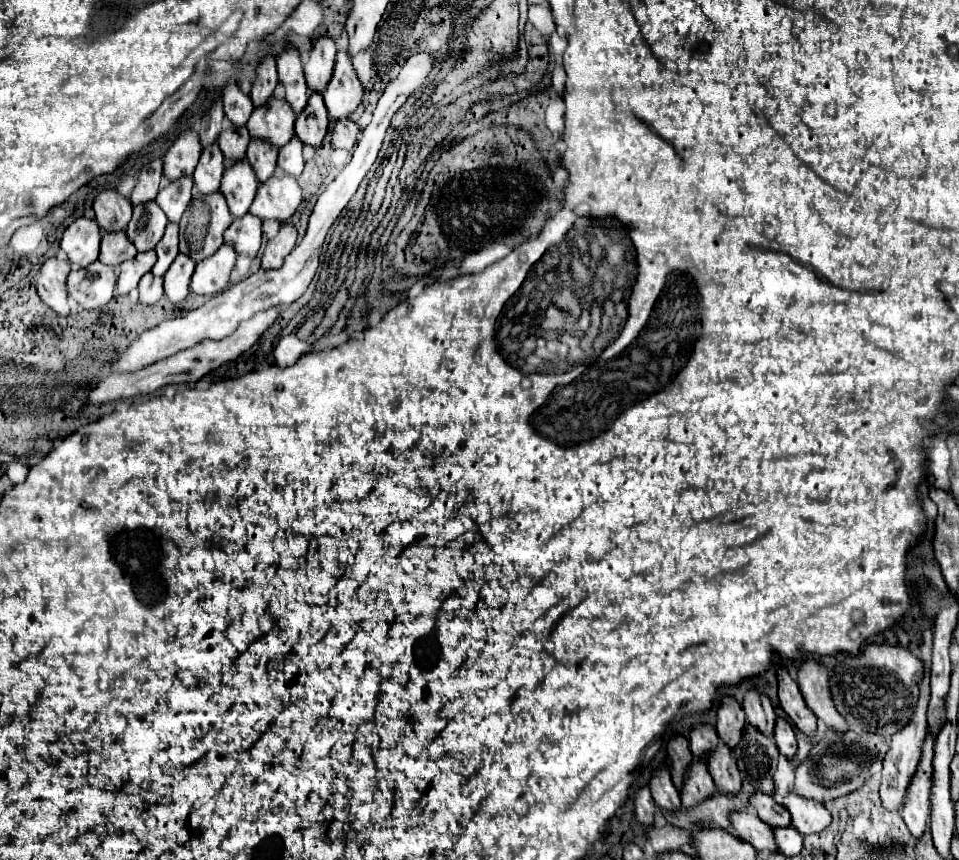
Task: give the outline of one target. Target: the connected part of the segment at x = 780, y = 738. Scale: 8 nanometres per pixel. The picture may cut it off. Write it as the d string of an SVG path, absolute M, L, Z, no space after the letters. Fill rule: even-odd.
M777 717L775 721L775 731L773 731L773 739L779 747L779 751L785 755L785 757L793 757L795 751L797 751L797 741L795 741L795 733L793 733L793 727L787 719L783 717Z

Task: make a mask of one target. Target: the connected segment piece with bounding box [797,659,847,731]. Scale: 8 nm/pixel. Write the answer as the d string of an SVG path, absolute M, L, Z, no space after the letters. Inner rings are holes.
M805 659L797 671L797 683L805 697L807 707L819 719L823 719L825 725L837 731L847 731L843 717L833 707L833 701L829 695L829 677L827 677L827 669L823 667L823 663L815 659Z

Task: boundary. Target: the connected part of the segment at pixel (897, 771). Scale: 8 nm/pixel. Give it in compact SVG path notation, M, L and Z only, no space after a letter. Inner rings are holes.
M925 663L925 675L919 683L919 701L913 711L911 721L891 737L891 749L883 759L883 779L881 779L881 801L887 809L899 809L903 803L903 795L907 791L907 781L911 781L911 773L915 773L915 761L919 761L919 745L927 733L927 705L929 705L929 665Z

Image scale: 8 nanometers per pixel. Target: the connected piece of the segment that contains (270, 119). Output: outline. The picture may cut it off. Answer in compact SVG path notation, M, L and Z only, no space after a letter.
M269 97L265 105L255 109L247 121L247 129L251 137L261 137L281 147L293 137L295 113L285 99Z

